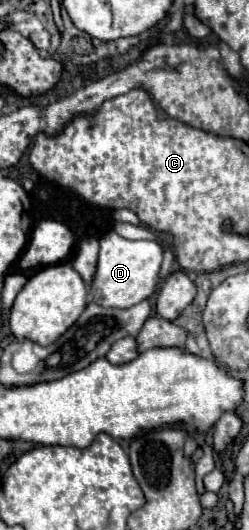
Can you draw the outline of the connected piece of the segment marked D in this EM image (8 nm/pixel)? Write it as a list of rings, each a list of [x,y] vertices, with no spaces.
[[[110,231],[100,239],[100,259],[90,293],[98,305],[128,309],[154,295],[160,285],[160,265],[162,247],[156,241],[130,241]]]

